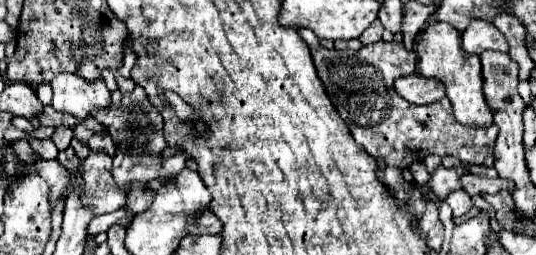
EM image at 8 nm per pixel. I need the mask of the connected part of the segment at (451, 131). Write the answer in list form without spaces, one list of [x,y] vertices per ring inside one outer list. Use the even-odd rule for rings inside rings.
[[[308,28],[298,30],[300,38],[308,44],[318,76],[336,106],[342,114],[346,126],[350,128],[354,140],[374,158],[384,158],[388,166],[408,168],[412,162],[422,162],[428,154],[440,156],[456,156],[468,164],[484,164],[484,160],[494,150],[494,140],[498,136],[498,128],[494,124],[486,128],[470,128],[458,124],[452,114],[450,100],[442,98],[440,102],[446,108],[436,108],[432,112],[438,114],[436,120],[424,122],[422,110],[406,108],[406,100],[394,92],[394,80],[404,74],[404,68],[416,68],[416,54],[408,52],[404,44],[396,42],[376,42],[372,46],[364,46],[358,52],[352,50],[326,50],[320,46],[320,40]],[[416,112],[416,114],[414,114]],[[414,128],[444,128],[440,130],[414,130]]]

